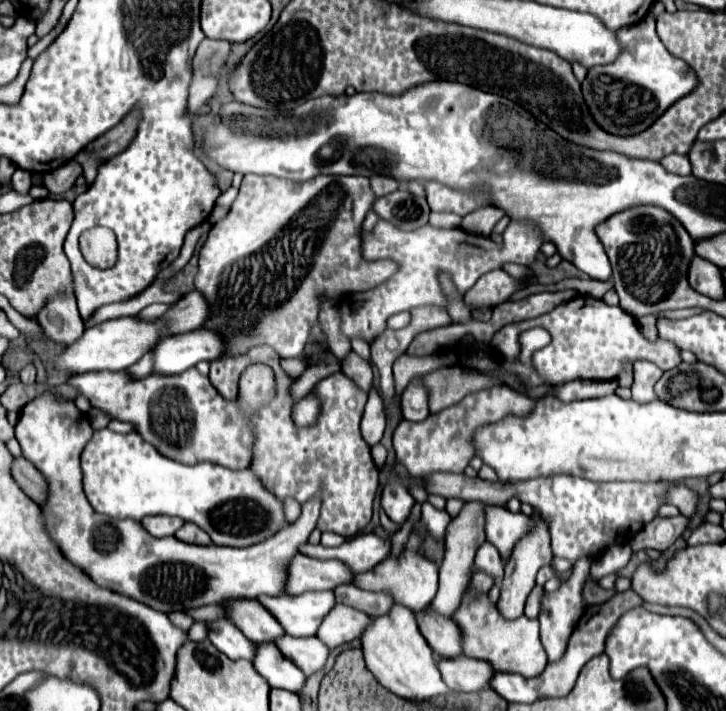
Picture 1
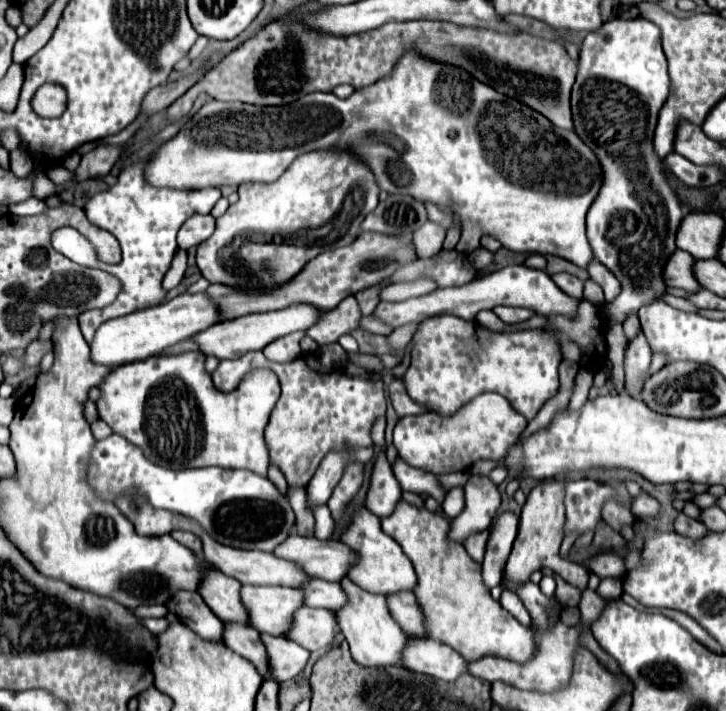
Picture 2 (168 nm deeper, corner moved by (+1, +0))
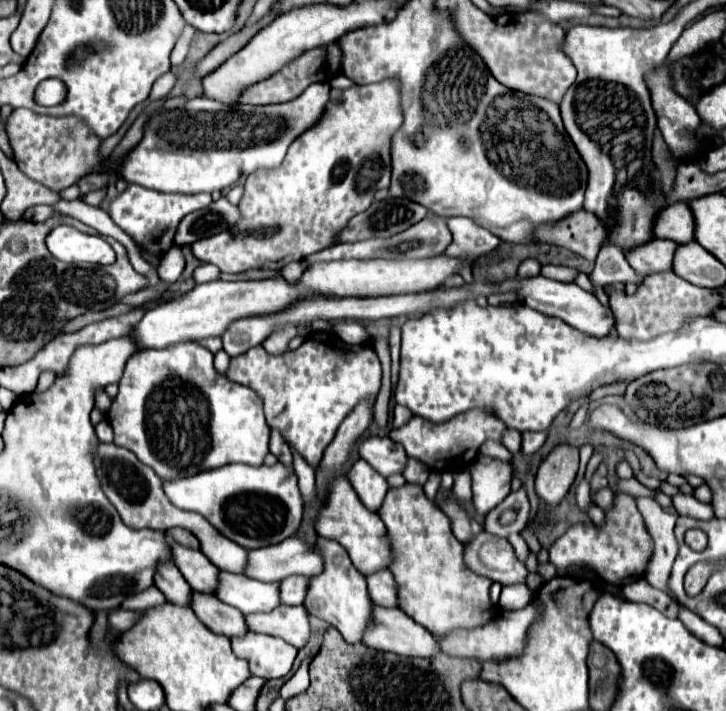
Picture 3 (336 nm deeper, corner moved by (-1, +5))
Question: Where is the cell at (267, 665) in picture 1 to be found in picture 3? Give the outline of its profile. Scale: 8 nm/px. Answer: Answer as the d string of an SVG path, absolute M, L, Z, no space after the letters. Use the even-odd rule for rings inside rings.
M195 591L195 599L191 599L191 609L197 619L215 633L227 637L247 633L243 613L231 605L221 603L219 599L215 599L215 595L199 595L199 591Z

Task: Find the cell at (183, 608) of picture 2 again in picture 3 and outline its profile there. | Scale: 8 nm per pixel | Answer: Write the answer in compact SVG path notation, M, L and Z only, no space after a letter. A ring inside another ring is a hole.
M163 563L163 567L159 567L159 575L155 575L155 587L165 595L167 601L175 605L189 605L191 587L173 563Z

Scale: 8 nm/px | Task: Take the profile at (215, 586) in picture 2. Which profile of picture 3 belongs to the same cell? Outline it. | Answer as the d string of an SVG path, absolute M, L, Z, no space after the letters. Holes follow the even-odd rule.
M167 535L167 543L171 543L173 563L183 573L183 577L187 579L191 589L199 591L199 593L213 595L215 587L217 587L219 569L213 563L209 563L209 559L201 551L183 547L183 545L175 543L169 535Z

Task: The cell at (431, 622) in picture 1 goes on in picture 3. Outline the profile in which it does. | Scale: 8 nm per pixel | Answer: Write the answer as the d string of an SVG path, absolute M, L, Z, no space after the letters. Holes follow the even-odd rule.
M389 569L375 571L375 575L367 575L367 591L371 601L381 607L397 607L397 589L395 579Z

